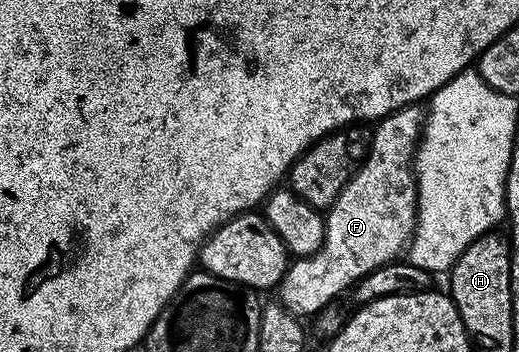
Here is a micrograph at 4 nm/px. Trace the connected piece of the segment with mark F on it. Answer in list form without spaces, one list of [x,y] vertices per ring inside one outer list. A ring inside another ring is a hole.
[[[420,104],[408,105],[399,111],[389,113],[382,117],[380,121],[376,122],[373,133],[373,142],[369,145],[369,154],[365,157],[365,166],[358,168],[356,172],[349,178],[349,182],[343,187],[343,191],[335,199],[335,203],[329,206],[327,212],[324,214],[325,218],[325,242],[320,245],[317,252],[311,254],[309,257],[298,257],[286,269],[280,285],[277,286],[275,293],[279,295],[279,304],[287,311],[291,311],[297,317],[302,319],[312,318],[314,315],[321,312],[322,309],[334,304],[338,300],[337,296],[344,291],[345,288],[356,286],[357,282],[362,277],[367,276],[371,271],[375,271],[380,265],[387,265],[391,261],[396,261],[406,252],[407,246],[413,240],[413,231],[417,227],[417,178],[413,167],[413,159],[417,156],[417,142],[421,140],[421,126],[425,124],[425,113]]]

